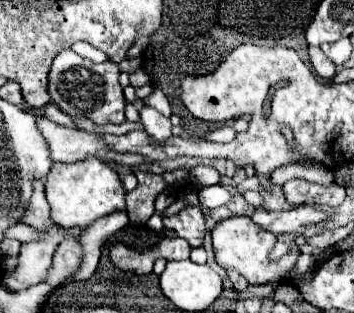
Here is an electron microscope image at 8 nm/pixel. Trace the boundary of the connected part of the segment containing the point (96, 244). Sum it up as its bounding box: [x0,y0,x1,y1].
[69,211,129,281]

